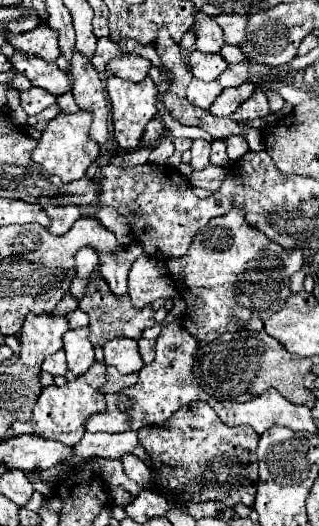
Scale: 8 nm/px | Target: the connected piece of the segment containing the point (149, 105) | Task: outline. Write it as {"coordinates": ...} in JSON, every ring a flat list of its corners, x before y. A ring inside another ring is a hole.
{"coordinates":[[111,76,107,80,107,92,109,92,109,98,111,98,111,106,113,106,115,140,123,150,135,150,141,142,141,136,143,136,147,122,151,118,155,118,155,114,157,114,157,108,155,108,157,86,153,84,151,78,145,78,143,82,135,84,135,82,127,82,127,80,121,80,117,76]]}

